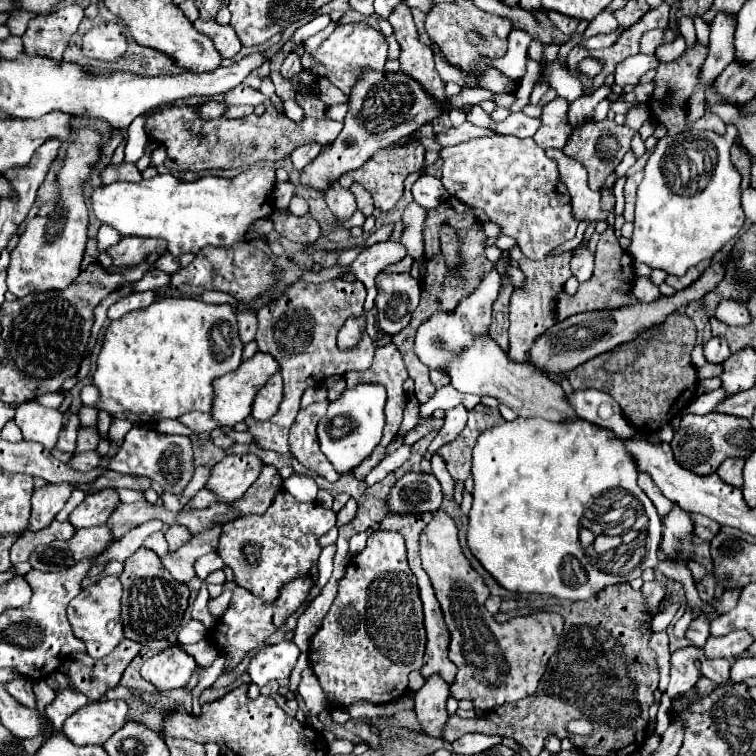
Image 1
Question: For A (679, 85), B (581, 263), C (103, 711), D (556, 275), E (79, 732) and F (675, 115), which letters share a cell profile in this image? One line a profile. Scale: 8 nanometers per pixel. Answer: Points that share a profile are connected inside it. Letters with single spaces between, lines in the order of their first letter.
A F
B
C E
D

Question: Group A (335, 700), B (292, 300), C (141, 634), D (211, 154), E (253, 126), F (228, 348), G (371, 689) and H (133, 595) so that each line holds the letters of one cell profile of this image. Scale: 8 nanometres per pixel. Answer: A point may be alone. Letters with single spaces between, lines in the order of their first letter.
A G
B
C H
D E
F

